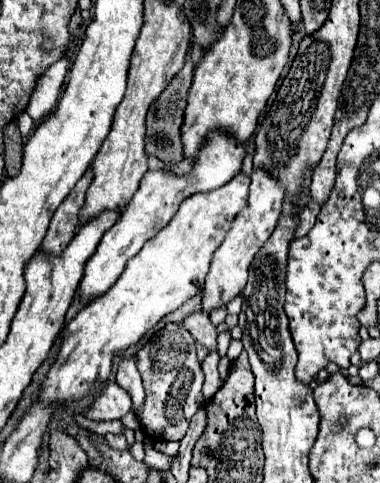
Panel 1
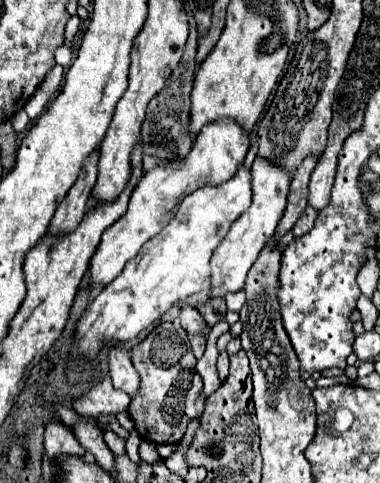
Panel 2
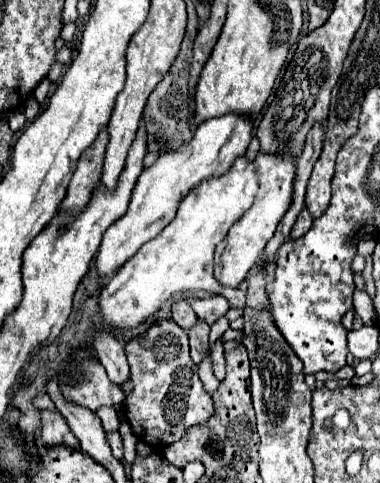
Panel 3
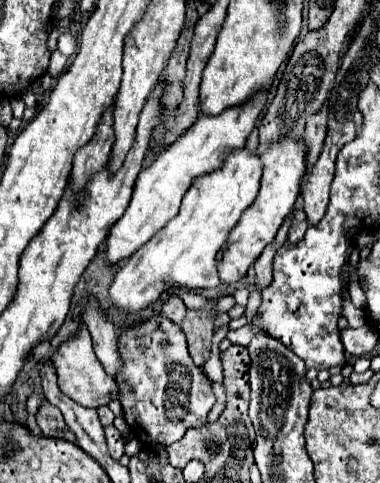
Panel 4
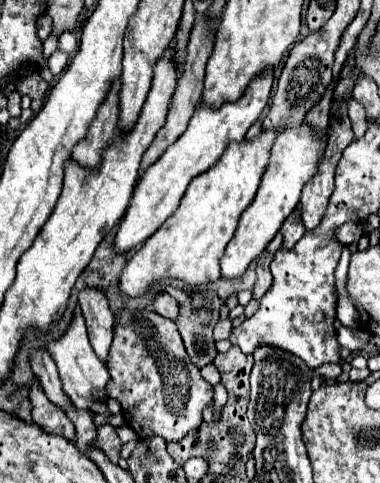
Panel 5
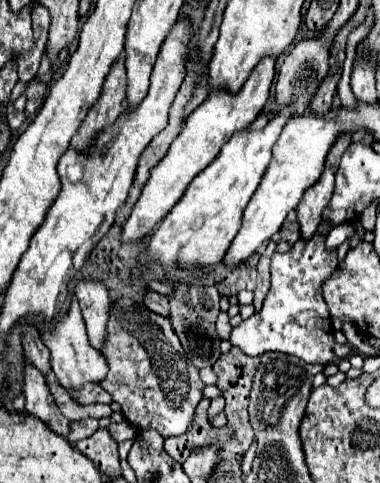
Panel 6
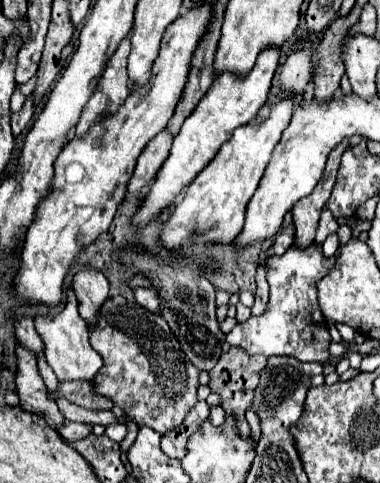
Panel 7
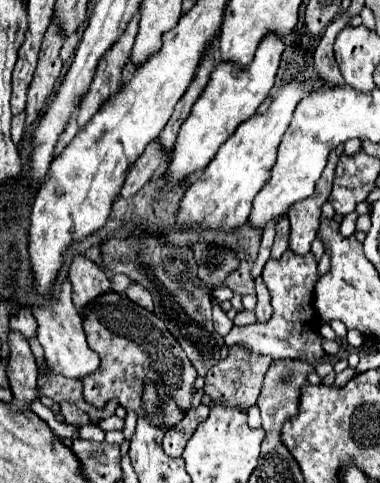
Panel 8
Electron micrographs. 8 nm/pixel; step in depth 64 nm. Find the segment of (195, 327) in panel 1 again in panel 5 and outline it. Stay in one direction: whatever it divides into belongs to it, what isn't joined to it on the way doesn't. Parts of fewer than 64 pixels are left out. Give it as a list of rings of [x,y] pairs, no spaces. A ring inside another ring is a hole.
[[[160,294],[156,296],[154,300],[154,310],[164,316],[164,318],[170,318],[170,320],[176,320],[178,312],[180,312],[180,304],[176,298],[172,298],[170,294]]]

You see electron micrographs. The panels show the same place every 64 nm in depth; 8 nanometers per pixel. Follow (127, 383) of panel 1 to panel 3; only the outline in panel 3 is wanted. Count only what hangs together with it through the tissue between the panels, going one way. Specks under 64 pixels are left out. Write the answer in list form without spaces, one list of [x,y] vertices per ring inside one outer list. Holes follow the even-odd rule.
[[[100,332],[100,334],[96,334],[94,346],[96,346],[96,352],[98,352],[100,364],[108,372],[108,378],[114,384],[122,386],[130,376],[128,360],[124,356],[124,342],[114,338],[110,332]]]

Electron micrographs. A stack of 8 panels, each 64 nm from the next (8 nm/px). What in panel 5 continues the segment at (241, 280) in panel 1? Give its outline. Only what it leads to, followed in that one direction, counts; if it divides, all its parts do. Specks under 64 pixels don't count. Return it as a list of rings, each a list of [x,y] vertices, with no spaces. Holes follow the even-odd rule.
[[[302,124],[298,128],[286,128],[284,132],[280,132],[276,136],[272,150],[270,150],[270,162],[262,176],[256,198],[242,212],[240,224],[220,260],[224,278],[228,278],[228,280],[240,278],[246,272],[246,268],[250,266],[250,262],[256,260],[264,252],[268,242],[276,236],[276,232],[280,230],[284,220],[296,208],[304,184],[316,174],[316,166],[324,152],[324,146],[326,146],[326,134],[318,134],[318,132],[310,130],[306,124]]]

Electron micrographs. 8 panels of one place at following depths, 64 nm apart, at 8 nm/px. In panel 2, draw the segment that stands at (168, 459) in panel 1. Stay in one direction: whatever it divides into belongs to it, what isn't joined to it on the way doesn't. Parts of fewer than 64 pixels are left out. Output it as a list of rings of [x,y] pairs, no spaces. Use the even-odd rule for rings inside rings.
[[[142,440],[142,444],[140,444],[140,458],[142,458],[144,462],[148,462],[148,464],[162,460],[160,454],[156,452],[154,442],[150,442],[150,440]]]

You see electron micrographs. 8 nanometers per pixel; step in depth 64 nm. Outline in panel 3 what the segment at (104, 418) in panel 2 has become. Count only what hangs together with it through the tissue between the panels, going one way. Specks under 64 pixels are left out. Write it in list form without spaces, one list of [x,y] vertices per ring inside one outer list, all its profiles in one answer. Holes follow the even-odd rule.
[[[102,406],[98,409],[97,415],[101,420],[102,427],[106,432],[118,430],[120,419],[113,407]]]

